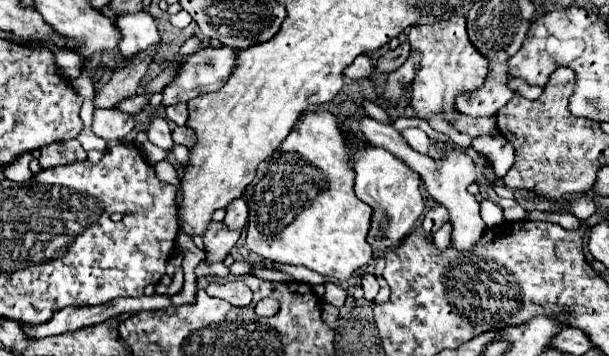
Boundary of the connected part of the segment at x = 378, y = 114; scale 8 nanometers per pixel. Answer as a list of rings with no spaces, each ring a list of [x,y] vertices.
[[[365,99],[363,103],[365,103],[365,113],[367,113],[369,117],[373,117],[373,119],[377,119],[377,121],[385,123],[385,125],[389,125],[389,123],[391,123],[391,119],[389,119],[389,115],[387,115],[387,111],[385,111],[383,107],[375,105],[375,103],[373,103],[373,101],[369,101],[369,99]]]

